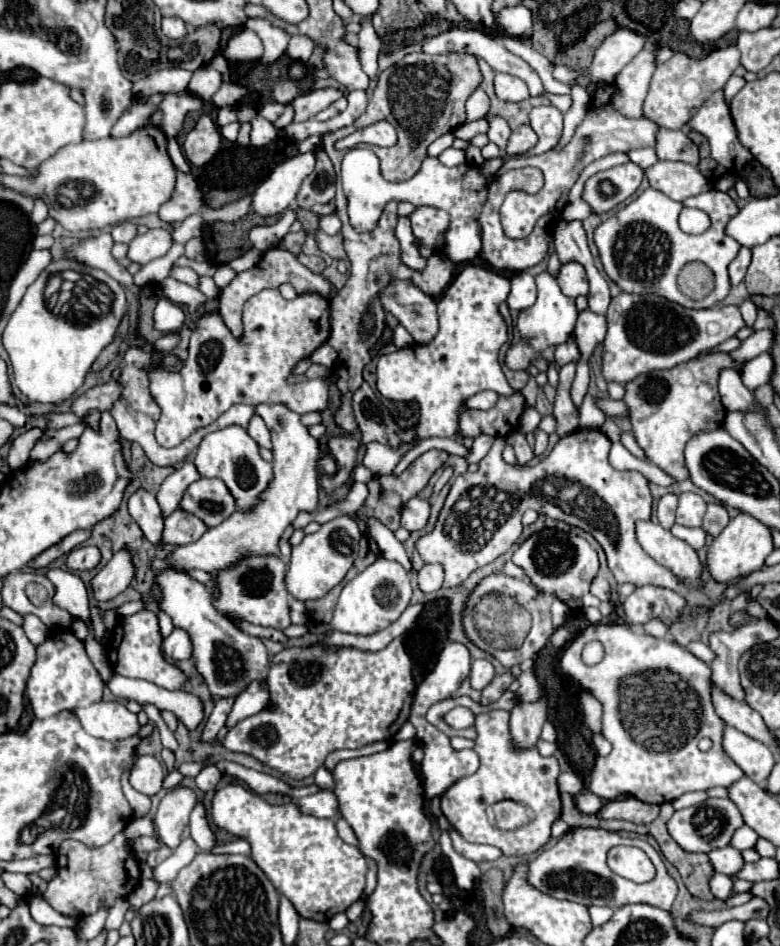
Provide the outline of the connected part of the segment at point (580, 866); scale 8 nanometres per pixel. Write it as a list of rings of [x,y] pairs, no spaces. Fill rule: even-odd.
[[[578,827],[570,829],[566,835],[562,835],[556,843],[552,843],[546,851],[542,851],[528,867],[526,881],[530,887],[552,895],[556,899],[566,899],[574,903],[582,903],[586,907],[590,905],[608,905],[608,907],[622,907],[628,903],[646,903],[664,911],[672,909],[674,897],[676,897],[676,881],[668,875],[662,857],[654,851],[654,847],[642,839],[636,837],[622,837],[614,831],[606,829],[592,829]],[[614,845],[634,845],[638,849],[644,849],[644,853],[650,857],[650,861],[656,867],[656,877],[648,883],[632,883],[628,879],[622,879],[620,875],[612,873],[606,865],[606,853]]]

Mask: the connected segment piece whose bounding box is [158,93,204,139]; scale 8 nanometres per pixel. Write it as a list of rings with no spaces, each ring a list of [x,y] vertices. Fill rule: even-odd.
[[[164,93],[164,99],[158,105],[158,111],[162,113],[162,119],[158,123],[158,129],[164,131],[168,139],[176,137],[176,133],[182,129],[184,119],[192,111],[202,109],[202,99],[190,93],[178,95],[178,93]]]

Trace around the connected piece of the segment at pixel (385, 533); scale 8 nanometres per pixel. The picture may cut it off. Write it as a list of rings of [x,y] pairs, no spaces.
[[[366,517],[366,519],[364,519],[364,525],[368,527],[370,535],[372,535],[374,541],[378,543],[378,549],[380,549],[382,557],[392,559],[392,561],[398,561],[404,569],[410,569],[410,567],[412,567],[412,565],[410,565],[410,559],[408,559],[408,555],[406,555],[406,551],[404,551],[404,547],[402,547],[402,543],[394,537],[394,533],[392,533],[386,525],[382,525],[382,523],[380,523],[378,519],[374,519],[374,517]]]

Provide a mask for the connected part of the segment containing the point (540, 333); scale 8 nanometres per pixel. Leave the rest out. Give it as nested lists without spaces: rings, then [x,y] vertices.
[[[540,273],[536,277],[536,283],[538,283],[538,299],[536,299],[536,303],[532,307],[528,307],[528,309],[522,309],[520,315],[518,315],[518,321],[516,321],[516,329],[520,333],[520,341],[512,343],[510,349],[506,351],[506,357],[504,357],[504,365],[508,369],[512,369],[512,371],[528,369],[532,359],[536,355],[540,355],[544,349],[568,341],[572,331],[574,331],[574,323],[578,319],[578,311],[576,311],[574,299],[566,297],[560,291],[558,281],[554,277],[550,277],[548,273]]]

